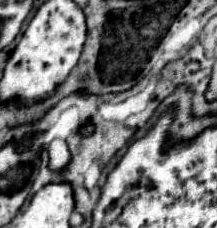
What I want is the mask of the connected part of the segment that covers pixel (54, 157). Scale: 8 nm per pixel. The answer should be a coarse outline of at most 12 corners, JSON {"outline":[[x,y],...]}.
{"outline":[[63,139],[49,143],[49,171],[59,173],[69,165],[71,153]]}

